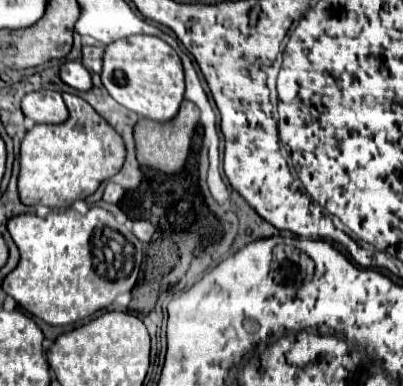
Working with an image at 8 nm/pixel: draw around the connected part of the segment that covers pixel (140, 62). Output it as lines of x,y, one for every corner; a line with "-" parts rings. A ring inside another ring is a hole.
129,36
105,48
103,86
127,110
149,120
171,120
183,102
183,64
175,50
157,36

